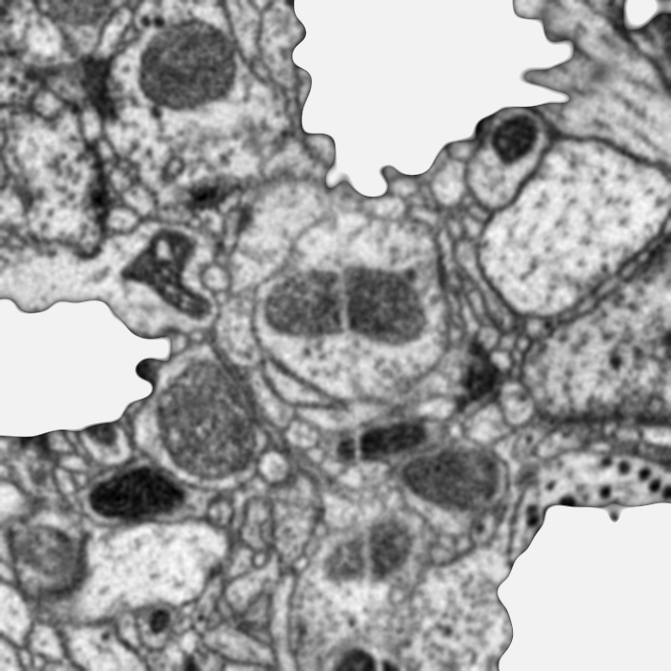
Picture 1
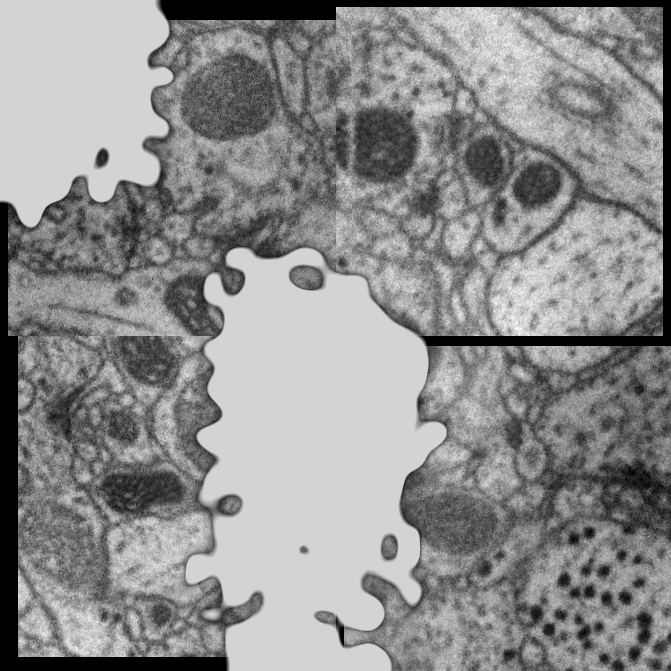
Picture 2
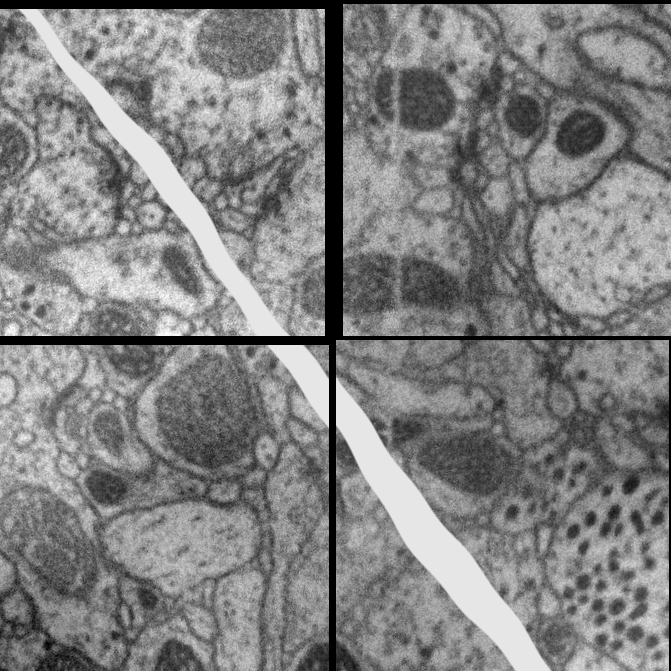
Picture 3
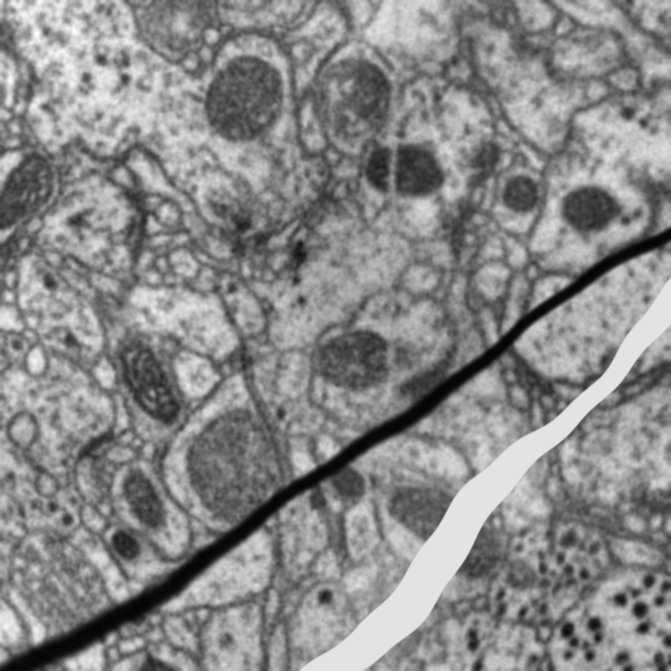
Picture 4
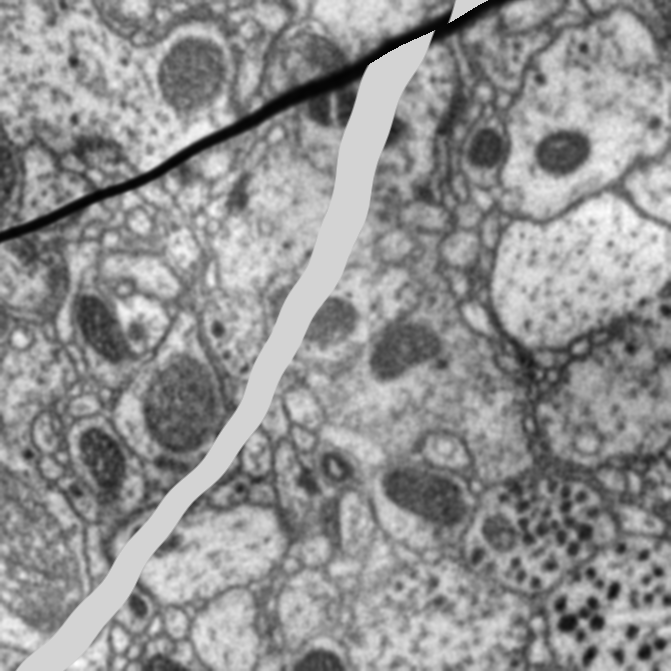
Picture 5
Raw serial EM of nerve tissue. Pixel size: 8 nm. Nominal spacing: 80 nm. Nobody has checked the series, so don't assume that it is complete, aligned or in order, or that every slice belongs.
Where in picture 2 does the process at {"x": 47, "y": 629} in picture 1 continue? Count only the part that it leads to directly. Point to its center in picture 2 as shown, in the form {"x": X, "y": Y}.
{"x": 36, "y": 622}

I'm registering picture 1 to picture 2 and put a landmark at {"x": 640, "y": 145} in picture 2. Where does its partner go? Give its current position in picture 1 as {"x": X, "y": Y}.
{"x": 614, "y": 83}

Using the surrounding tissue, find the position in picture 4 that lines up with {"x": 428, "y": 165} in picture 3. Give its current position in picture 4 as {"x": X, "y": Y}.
{"x": 421, "y": 238}

